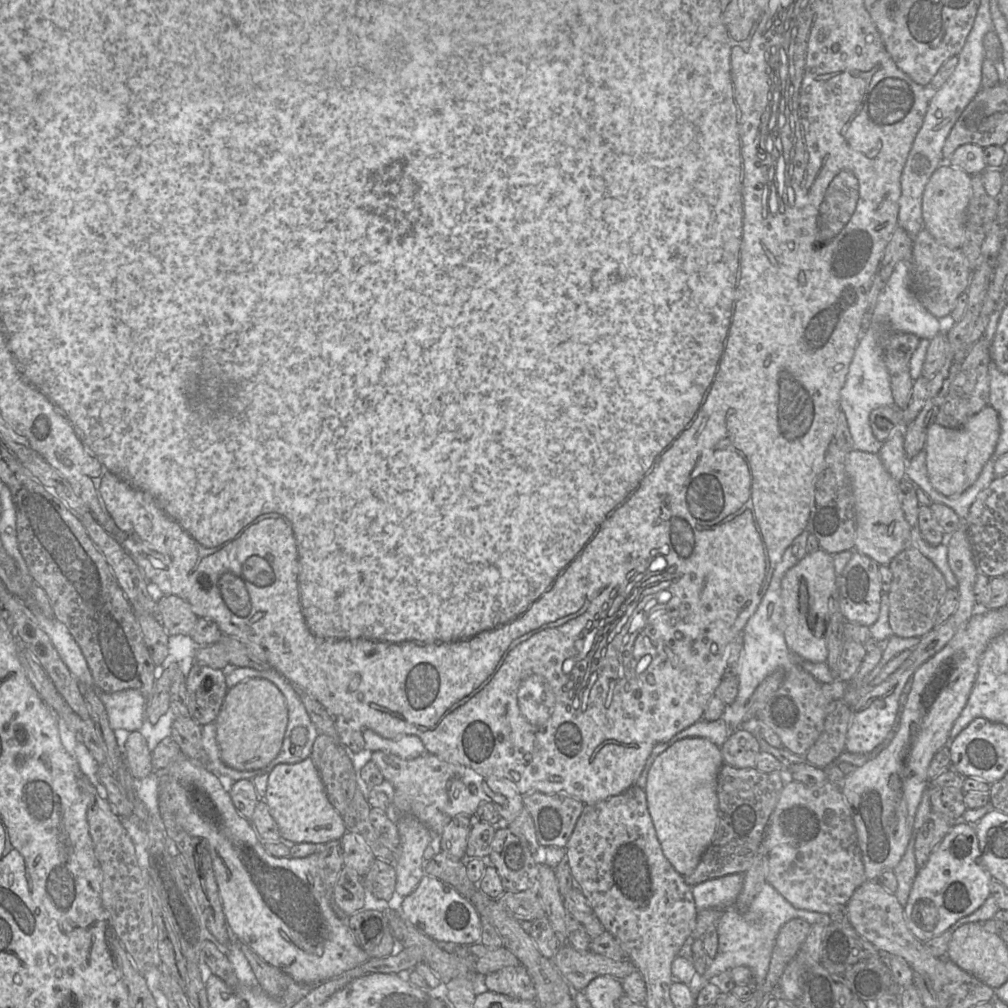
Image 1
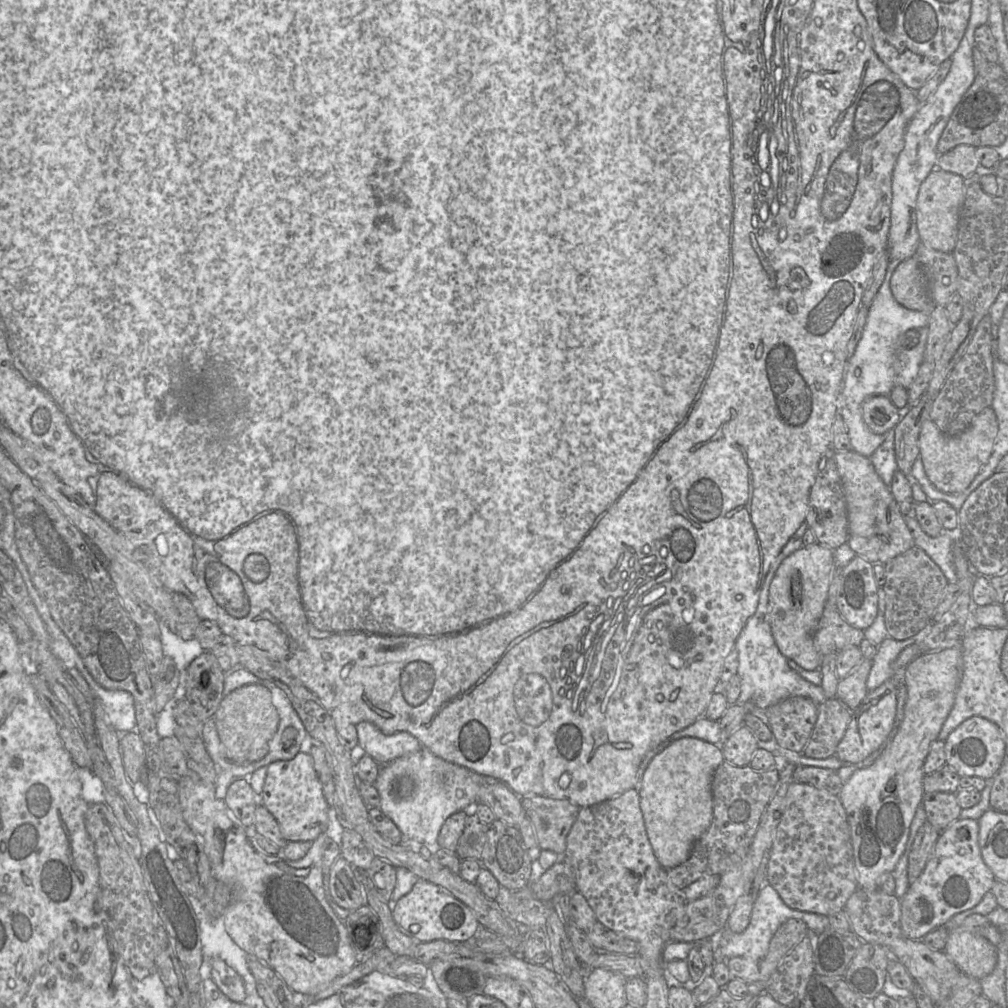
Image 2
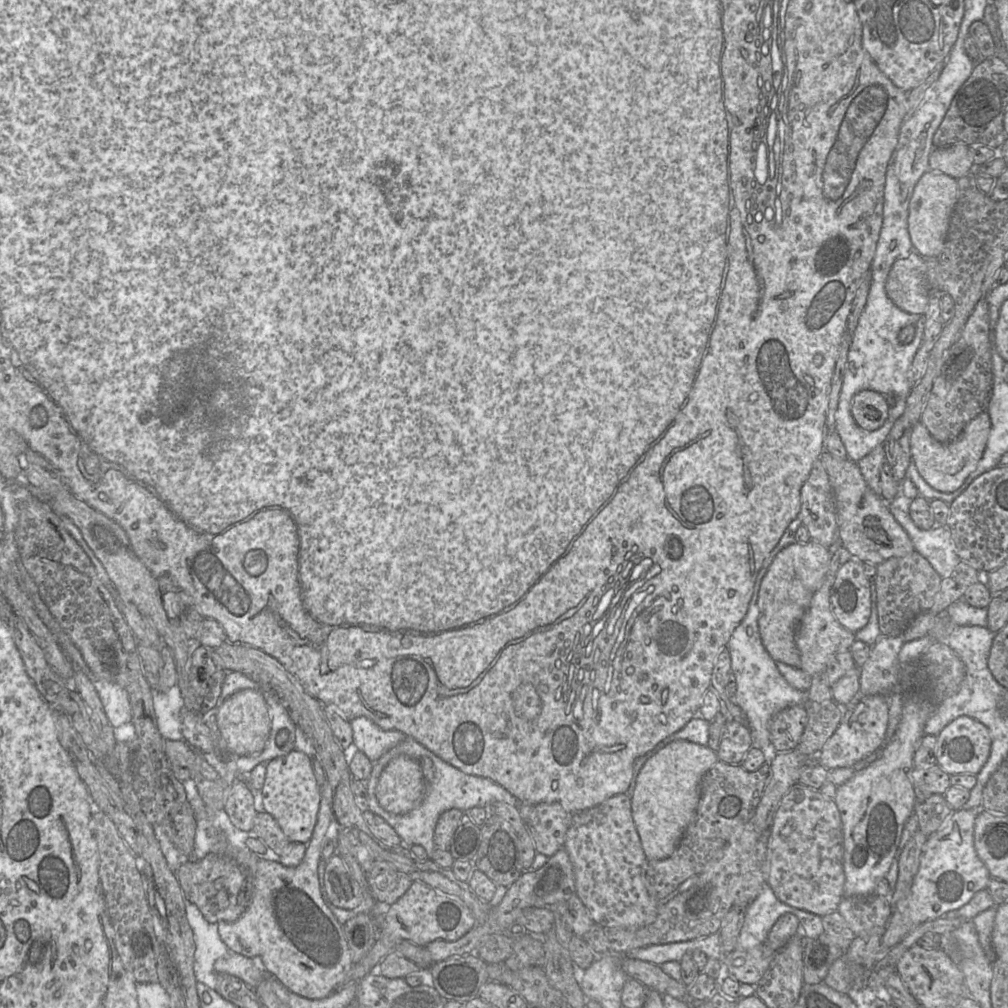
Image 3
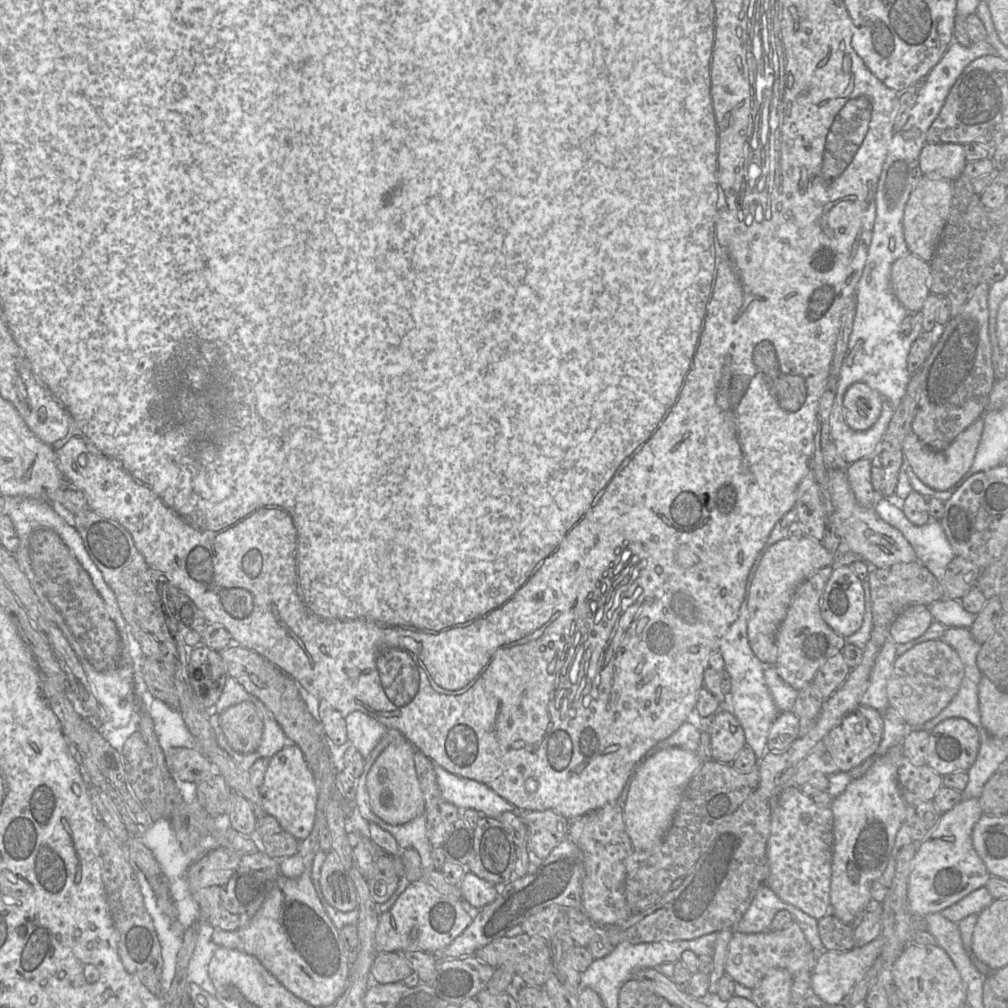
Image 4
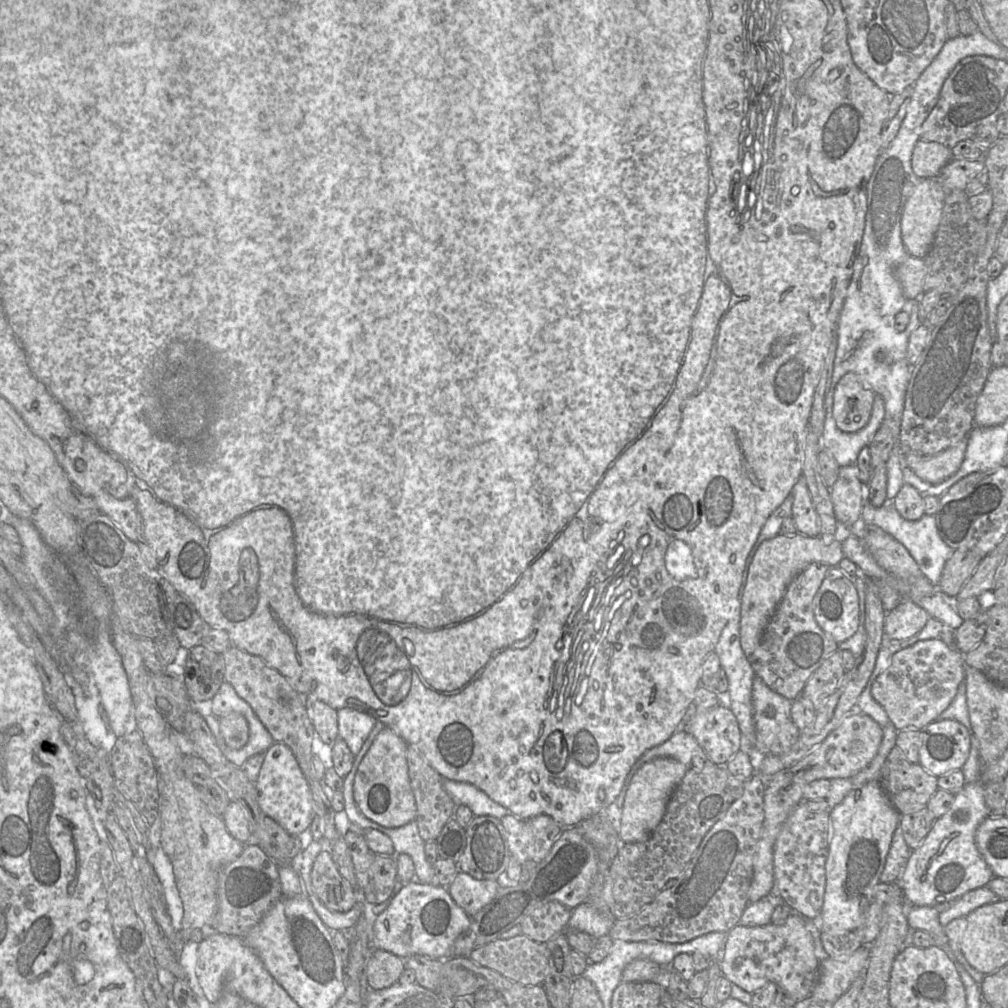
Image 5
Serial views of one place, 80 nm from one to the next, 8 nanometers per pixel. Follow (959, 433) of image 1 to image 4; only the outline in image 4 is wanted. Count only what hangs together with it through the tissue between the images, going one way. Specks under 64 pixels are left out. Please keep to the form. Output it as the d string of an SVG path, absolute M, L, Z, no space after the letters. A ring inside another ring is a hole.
M983 418L977 419L972 425L961 432L956 439L943 451L935 451L927 447L918 436L910 432L902 441L902 451L908 465L917 477L927 486L938 491L945 491L954 486L973 464L984 428Z

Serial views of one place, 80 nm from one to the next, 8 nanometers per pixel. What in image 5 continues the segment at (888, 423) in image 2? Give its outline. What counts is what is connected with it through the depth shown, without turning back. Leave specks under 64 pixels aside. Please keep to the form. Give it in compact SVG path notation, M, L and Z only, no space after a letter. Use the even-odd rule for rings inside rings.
M848 372L835 386L832 414L837 427L843 432L857 432L868 423L875 393L861 377Z

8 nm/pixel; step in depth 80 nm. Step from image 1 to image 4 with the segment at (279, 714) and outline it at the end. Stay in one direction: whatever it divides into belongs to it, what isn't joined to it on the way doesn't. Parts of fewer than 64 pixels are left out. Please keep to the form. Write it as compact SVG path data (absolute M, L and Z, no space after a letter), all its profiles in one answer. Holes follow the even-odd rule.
M244 701L219 714L219 725L230 748L241 754L257 750L263 735L263 720L252 702Z

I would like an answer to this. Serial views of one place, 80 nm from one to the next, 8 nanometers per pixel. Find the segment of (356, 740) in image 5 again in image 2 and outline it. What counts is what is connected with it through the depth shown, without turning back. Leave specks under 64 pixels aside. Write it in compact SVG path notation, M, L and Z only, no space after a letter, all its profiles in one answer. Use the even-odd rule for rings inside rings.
M370 722L355 725L358 734L358 746L379 765L386 765L403 755L419 751L419 740L408 732L383 734Z

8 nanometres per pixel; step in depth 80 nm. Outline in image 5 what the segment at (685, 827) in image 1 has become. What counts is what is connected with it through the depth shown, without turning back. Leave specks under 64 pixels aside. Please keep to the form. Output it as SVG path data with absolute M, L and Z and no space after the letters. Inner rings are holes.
M660 757L640 766L629 784L620 819L620 839L625 843L646 841L661 822L667 803L688 767L679 761Z

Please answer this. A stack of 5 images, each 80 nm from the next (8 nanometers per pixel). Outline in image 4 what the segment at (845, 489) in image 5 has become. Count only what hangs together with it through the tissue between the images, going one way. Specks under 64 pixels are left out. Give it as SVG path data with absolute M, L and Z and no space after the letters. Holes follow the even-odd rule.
M863 458L848 464L845 470L849 485L857 502L868 508L872 508L874 503L885 498L872 486L871 468L871 459Z

